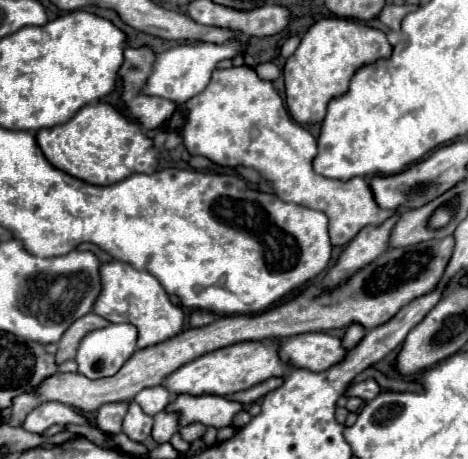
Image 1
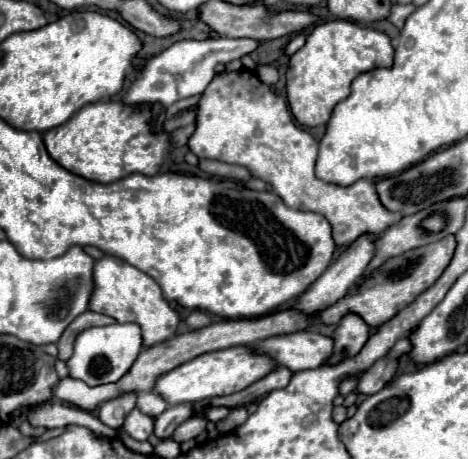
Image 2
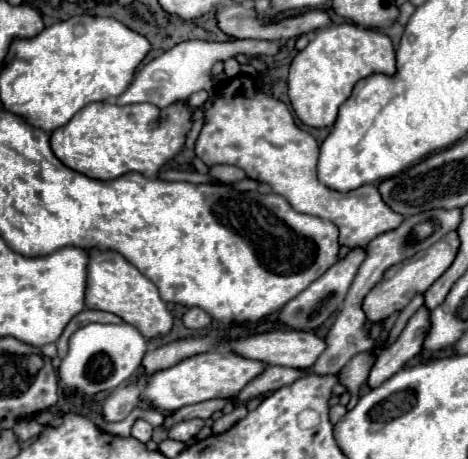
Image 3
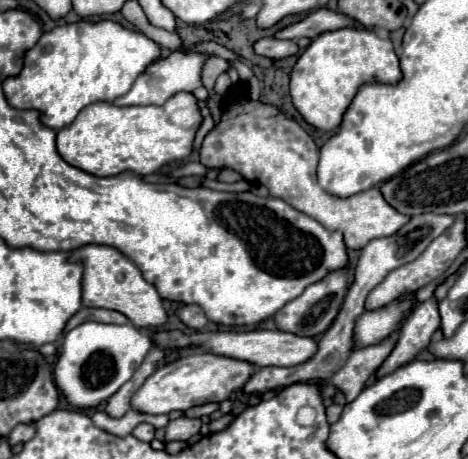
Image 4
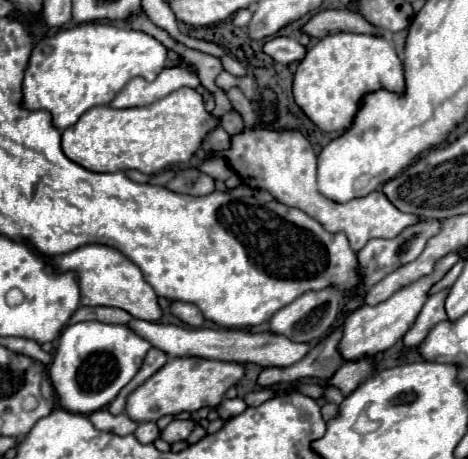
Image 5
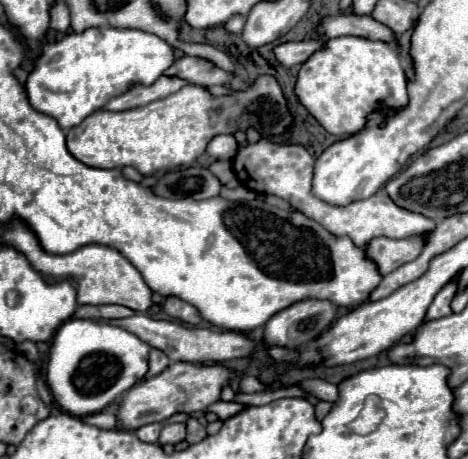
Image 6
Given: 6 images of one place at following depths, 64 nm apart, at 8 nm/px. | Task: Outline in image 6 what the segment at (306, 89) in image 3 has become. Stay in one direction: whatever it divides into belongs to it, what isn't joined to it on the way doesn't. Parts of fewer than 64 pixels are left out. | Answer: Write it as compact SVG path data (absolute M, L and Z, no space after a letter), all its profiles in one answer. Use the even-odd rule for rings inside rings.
M360 36L330 38L300 68L296 78L296 96L300 104L336 136L358 132L366 114L382 106L406 106L406 76L398 60L398 50L390 42L374 42Z

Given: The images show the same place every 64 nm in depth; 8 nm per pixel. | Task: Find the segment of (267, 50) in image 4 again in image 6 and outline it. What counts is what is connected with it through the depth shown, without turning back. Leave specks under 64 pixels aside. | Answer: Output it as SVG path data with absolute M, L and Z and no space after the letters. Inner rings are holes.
M308 40L308 42L282 42L282 44L276 44L272 48L274 56L278 58L278 62L286 68L294 66L294 64L302 64L308 60L308 56L318 50L322 46L322 40L316 42L316 40Z

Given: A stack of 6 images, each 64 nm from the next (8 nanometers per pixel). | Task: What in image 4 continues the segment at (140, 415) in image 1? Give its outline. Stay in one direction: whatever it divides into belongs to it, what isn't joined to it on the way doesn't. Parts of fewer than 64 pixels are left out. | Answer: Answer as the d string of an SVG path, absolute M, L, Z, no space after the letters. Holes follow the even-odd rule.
M142 422L142 424L138 424L138 426L134 428L132 436L136 436L136 438L142 440L142 442L152 442L152 438L154 438L154 426Z

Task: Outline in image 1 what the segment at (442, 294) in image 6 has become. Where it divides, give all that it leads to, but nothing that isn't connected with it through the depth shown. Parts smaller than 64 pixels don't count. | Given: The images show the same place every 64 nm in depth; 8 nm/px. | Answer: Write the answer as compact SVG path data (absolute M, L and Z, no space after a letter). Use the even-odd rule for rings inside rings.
M364 380L364 382L358 382L358 384L352 384L348 390L346 390L346 396L358 396L362 400L372 400L376 398L380 392L378 384L374 380Z

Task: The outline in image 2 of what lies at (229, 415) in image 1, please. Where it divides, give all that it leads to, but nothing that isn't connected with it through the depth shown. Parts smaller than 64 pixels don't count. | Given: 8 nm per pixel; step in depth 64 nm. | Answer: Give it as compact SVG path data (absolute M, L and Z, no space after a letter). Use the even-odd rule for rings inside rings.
M208 404L208 408L204 408L204 418L218 424L220 420L224 420L228 414L230 414L232 408L224 408L224 406L212 406Z

